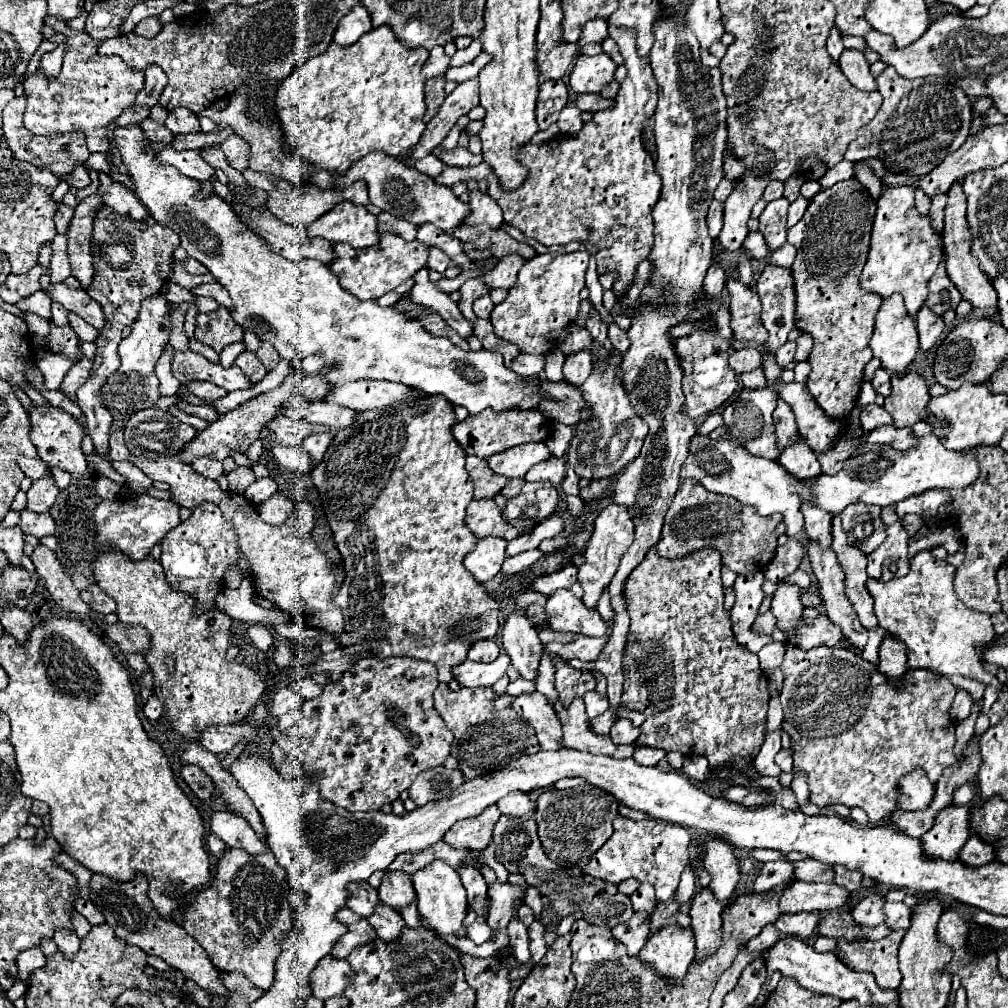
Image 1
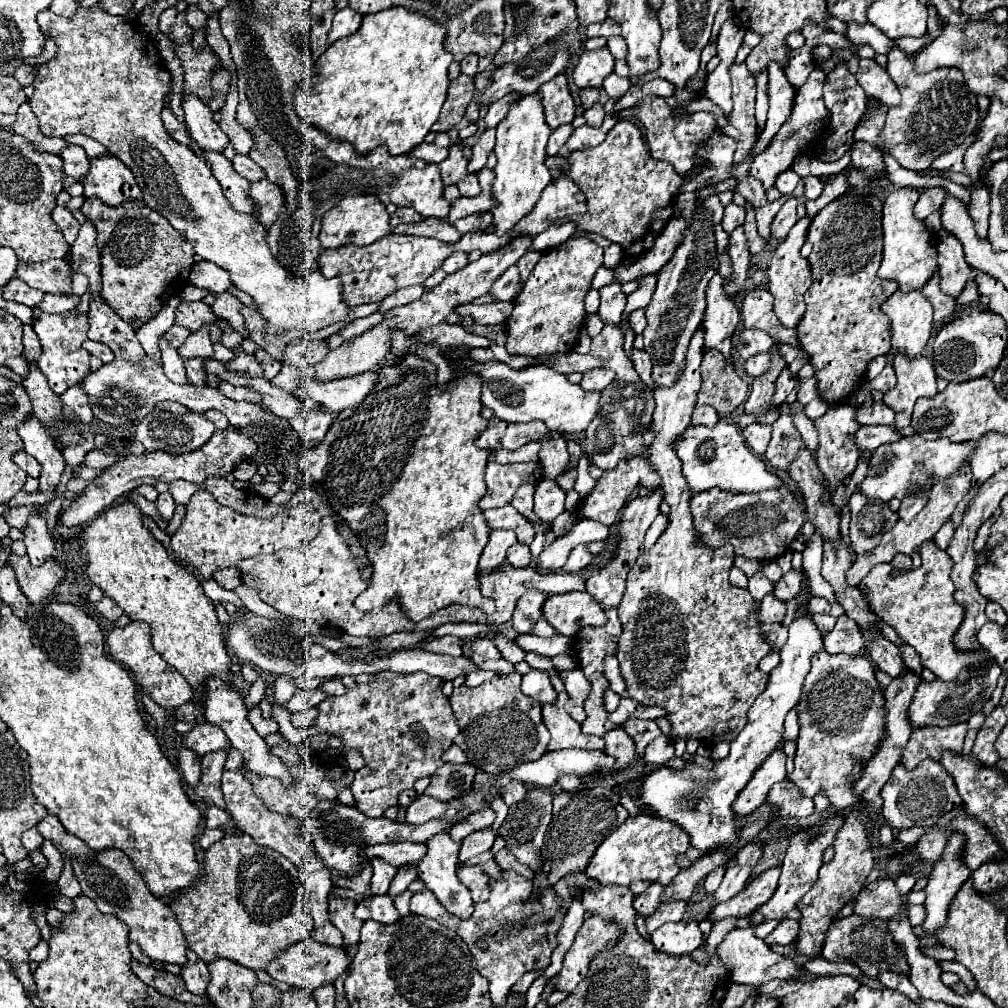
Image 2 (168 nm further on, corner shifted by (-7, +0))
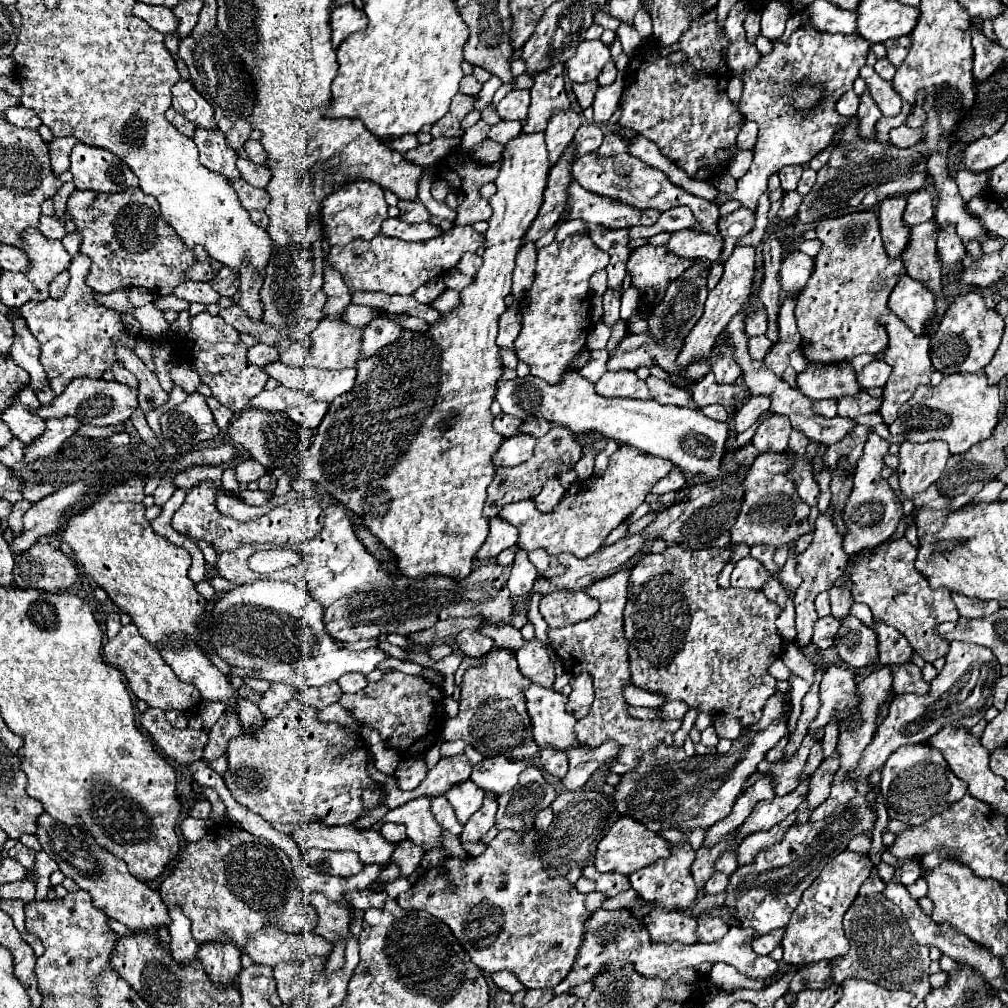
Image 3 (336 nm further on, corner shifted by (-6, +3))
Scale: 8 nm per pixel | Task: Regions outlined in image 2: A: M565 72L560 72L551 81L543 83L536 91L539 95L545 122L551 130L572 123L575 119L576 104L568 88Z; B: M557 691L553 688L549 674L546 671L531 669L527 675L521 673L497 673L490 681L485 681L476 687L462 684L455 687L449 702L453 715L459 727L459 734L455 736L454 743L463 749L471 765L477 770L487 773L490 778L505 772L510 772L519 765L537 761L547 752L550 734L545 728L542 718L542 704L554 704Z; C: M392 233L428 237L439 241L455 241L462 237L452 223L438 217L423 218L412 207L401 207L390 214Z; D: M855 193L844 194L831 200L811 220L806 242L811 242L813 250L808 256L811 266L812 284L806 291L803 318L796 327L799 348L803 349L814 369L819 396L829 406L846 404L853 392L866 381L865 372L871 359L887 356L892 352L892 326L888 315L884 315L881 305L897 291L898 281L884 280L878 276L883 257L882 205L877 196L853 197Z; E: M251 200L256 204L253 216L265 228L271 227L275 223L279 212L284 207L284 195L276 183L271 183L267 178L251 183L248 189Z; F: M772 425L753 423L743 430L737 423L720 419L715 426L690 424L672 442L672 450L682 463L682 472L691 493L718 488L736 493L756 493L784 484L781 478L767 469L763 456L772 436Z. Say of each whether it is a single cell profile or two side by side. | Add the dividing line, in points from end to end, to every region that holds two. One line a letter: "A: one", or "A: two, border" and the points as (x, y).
A: one
B: two, border (522, 676), (519, 687), (524, 693), (536, 698), (541, 704)
C: two, border (424, 218), (416, 222), (401, 222), (392, 228)
D: one
E: one
F: two, border (742, 430), (743, 440), (747, 446), (762, 457)

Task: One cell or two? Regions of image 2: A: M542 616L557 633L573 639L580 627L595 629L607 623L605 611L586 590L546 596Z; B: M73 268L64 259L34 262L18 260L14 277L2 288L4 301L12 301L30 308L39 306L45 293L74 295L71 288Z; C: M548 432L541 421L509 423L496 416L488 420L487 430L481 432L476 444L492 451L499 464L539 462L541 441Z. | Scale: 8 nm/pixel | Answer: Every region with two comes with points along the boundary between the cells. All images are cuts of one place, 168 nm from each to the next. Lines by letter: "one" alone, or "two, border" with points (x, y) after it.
A: one
B: two, border (15, 275), (30, 286), (39, 288), (44, 293)
C: two, border (540, 442), (530, 441), (514, 449), (503, 448), (493, 453)

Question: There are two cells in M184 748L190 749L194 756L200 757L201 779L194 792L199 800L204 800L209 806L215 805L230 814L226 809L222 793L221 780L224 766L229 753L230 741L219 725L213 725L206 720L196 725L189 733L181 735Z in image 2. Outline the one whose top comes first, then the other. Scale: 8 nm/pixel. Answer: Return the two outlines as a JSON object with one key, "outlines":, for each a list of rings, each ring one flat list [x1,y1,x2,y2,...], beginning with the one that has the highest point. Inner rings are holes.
{"outlines":[[[206,720,197,724,189,733,181,735,181,738,183,747,190,749,194,756,203,757,212,751,230,748,230,741,219,725,210,724]],[[229,748,218,749,200,757,201,779,194,792,199,800,204,800,209,806,215,805,230,814,226,809,225,798,222,793,221,780]]]}

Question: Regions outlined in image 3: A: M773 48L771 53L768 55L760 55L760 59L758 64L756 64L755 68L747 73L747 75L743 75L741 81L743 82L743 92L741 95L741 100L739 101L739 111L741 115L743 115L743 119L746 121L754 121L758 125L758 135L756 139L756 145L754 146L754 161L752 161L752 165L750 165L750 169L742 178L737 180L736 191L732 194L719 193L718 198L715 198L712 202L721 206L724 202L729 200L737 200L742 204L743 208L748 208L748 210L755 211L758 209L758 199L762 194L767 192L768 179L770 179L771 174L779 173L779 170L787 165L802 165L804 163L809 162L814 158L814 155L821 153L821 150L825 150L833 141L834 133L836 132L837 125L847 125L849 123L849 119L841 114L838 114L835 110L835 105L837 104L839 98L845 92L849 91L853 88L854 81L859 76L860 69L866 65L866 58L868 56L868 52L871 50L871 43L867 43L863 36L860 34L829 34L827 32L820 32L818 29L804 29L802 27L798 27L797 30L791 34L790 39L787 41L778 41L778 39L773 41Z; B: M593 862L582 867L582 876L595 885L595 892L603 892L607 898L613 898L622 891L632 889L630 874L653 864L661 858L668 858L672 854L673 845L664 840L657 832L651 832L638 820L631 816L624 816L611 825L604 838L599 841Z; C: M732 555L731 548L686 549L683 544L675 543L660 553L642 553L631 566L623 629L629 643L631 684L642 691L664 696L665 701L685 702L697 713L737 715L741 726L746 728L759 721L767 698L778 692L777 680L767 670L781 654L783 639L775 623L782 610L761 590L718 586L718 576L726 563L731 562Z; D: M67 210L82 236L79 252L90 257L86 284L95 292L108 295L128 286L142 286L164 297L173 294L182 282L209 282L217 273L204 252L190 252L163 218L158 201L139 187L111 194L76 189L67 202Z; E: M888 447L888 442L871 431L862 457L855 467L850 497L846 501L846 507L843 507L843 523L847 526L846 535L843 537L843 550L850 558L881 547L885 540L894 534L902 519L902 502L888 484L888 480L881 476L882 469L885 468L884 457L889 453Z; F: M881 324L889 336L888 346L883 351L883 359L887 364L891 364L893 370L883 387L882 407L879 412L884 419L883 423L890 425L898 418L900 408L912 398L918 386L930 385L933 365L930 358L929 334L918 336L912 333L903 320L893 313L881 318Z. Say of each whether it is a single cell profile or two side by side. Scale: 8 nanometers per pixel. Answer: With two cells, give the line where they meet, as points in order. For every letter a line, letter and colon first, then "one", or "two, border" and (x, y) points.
A: one
B: two, border (592, 862), (600, 871), (614, 871), (629, 876)
C: one
D: one
E: one
F: one

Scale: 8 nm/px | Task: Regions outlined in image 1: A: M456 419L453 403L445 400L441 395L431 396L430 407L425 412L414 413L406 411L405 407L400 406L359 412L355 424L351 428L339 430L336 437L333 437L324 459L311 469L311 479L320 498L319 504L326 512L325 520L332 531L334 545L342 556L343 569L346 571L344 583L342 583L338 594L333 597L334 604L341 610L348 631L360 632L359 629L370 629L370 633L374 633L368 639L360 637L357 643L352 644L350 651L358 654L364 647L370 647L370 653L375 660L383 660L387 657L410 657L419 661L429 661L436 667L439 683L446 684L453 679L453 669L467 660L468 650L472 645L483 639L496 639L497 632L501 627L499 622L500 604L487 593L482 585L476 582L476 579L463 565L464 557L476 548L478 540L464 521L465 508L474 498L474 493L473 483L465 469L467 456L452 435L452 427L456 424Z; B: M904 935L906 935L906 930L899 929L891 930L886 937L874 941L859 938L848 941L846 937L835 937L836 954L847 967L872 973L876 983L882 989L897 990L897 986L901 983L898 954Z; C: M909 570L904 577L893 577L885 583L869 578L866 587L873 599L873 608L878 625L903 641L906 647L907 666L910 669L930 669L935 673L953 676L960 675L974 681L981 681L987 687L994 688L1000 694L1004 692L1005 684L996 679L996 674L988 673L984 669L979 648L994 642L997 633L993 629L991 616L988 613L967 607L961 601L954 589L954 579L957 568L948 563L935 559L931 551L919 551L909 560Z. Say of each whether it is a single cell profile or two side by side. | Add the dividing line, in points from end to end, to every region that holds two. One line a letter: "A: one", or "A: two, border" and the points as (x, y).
A: one
B: one
C: one

